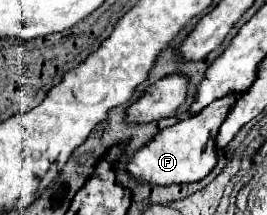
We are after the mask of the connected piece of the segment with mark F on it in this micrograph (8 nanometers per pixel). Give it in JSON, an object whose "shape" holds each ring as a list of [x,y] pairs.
{"shape":[[[228,95],[226,99],[216,99],[210,107],[206,107],[206,111],[200,111],[194,117],[188,117],[172,127],[158,131],[150,143],[146,143],[142,149],[138,149],[128,159],[128,165],[126,165],[128,175],[134,177],[138,183],[160,185],[160,187],[194,183],[194,181],[204,179],[216,165],[218,151],[216,151],[214,139],[218,135],[222,121],[228,115],[230,105],[234,105],[236,99],[238,99],[238,95]]]}

